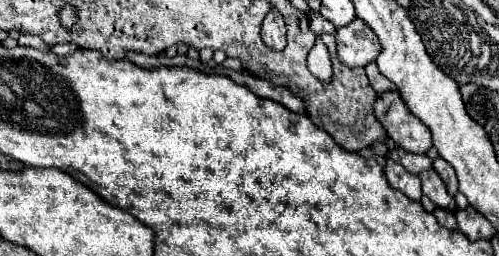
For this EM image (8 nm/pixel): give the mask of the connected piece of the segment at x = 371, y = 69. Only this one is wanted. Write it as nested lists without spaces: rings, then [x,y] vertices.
[[[376,63],[366,65],[366,75],[368,75],[370,85],[374,87],[374,91],[376,91],[378,95],[382,95],[384,91],[396,91],[396,89],[394,89],[394,83],[390,83],[390,81],[388,81],[380,71],[378,71]]]

